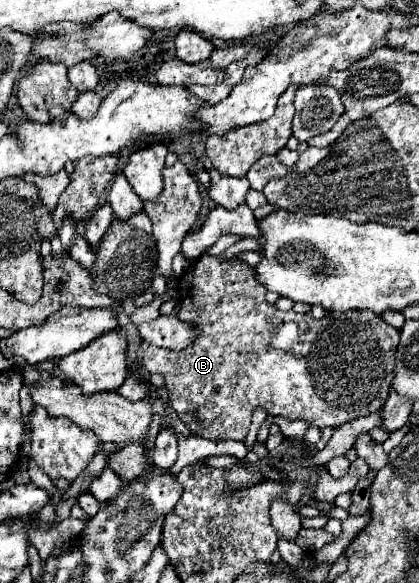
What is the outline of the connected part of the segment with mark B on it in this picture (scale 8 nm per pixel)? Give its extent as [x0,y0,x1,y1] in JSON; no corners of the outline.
[143,253,399,441]

